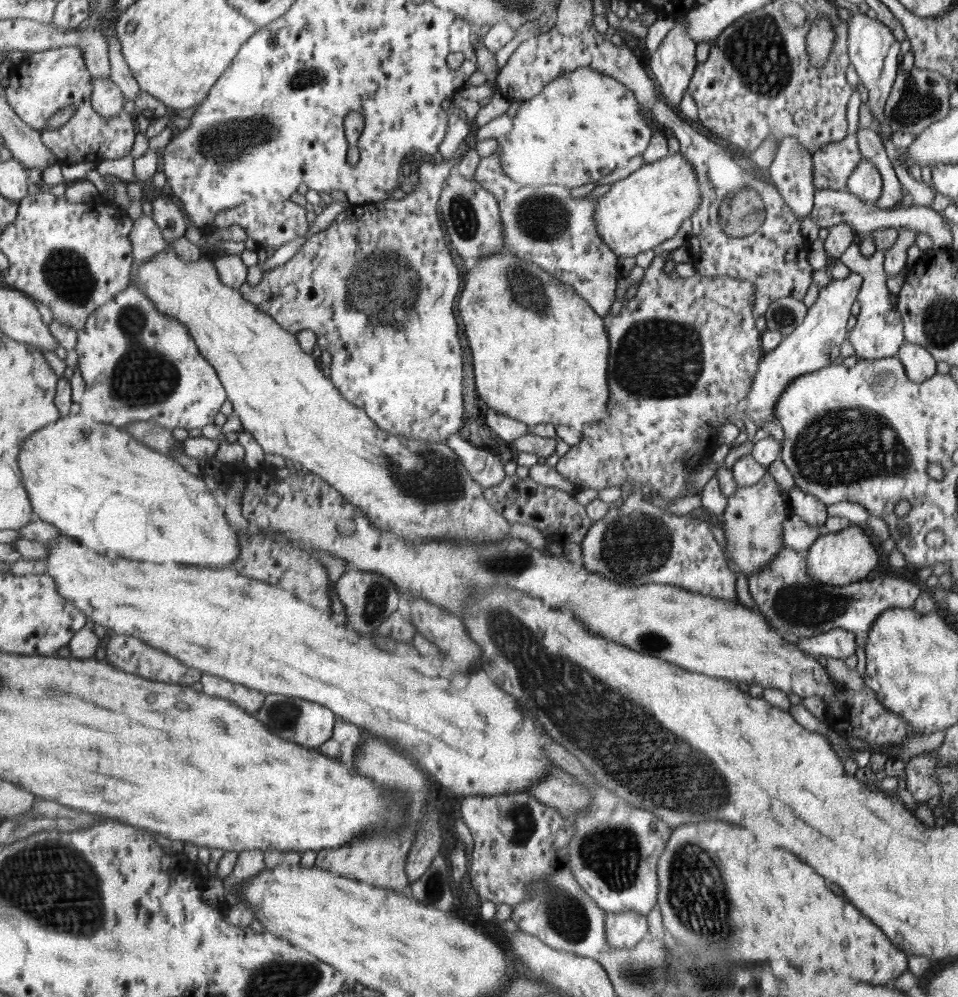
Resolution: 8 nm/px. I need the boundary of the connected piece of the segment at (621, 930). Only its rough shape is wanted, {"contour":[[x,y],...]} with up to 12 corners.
{"contour":[[607,913],[607,941],[630,949],[647,936],[645,915]]}

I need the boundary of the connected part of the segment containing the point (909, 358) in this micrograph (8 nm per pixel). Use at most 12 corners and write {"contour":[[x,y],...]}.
{"contour":[[904,342],[897,356],[906,377],[921,383],[937,362],[923,346]]}

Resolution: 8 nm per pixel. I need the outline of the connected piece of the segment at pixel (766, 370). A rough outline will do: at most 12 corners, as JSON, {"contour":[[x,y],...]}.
{"contour":[[832,280],[804,322],[764,355],[744,414],[775,418],[798,377],[834,364],[862,288]]}

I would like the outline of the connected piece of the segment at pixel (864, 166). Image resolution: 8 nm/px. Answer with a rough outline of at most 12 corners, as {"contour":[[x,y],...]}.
{"contour":[[862,158],[847,189],[874,203],[883,180],[872,161]]}

